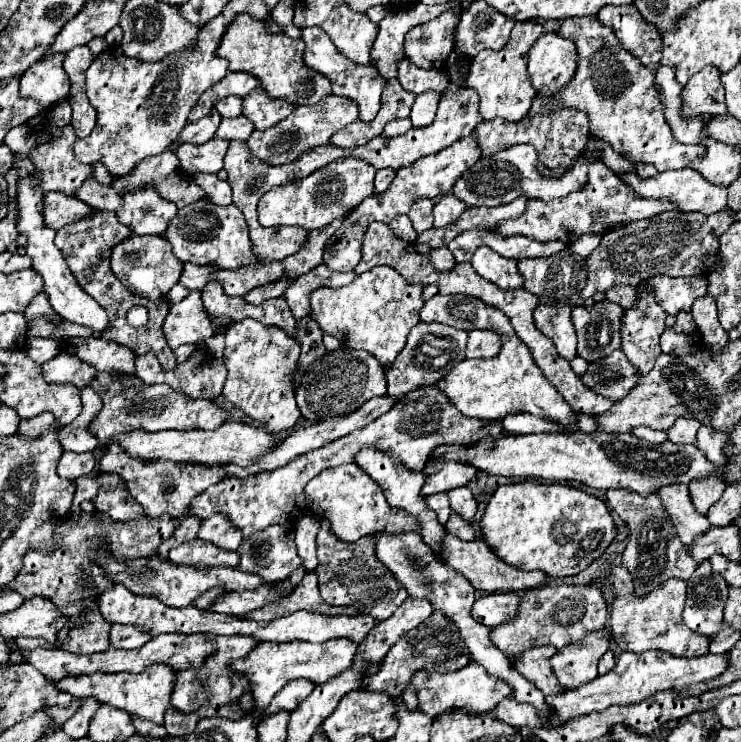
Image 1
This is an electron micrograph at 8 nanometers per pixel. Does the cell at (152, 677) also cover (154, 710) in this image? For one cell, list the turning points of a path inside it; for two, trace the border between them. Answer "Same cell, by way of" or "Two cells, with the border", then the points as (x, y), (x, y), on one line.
Same cell, by way of (162, 689), (159, 704)

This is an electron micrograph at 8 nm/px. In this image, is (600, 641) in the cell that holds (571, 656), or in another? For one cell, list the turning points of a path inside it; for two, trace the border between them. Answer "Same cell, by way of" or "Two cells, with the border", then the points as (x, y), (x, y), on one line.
Same cell, by way of (586, 655)

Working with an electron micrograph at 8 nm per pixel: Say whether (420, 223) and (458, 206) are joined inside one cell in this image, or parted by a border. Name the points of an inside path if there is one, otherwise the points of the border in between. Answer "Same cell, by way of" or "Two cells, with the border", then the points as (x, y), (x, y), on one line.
Two cells, with the border (434, 201), (434, 227)

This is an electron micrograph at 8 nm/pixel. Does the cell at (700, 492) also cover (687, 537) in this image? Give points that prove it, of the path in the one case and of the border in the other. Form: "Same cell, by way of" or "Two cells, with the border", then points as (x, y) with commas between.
Two cells, with the border (688, 485), (691, 500), (692, 503), (695, 505), (696, 511), (700, 512), (700, 515), (706, 515)

